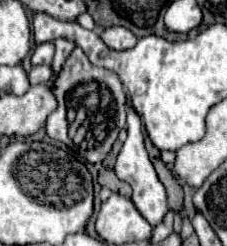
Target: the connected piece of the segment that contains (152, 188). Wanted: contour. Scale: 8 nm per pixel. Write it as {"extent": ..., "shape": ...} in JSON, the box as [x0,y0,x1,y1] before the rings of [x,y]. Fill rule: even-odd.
{"extent":[116,109,168,227],"shape":[[[130,109],[128,111],[128,137],[124,141],[124,147],[122,151],[118,153],[118,159],[116,159],[116,175],[118,179],[126,181],[130,187],[132,187],[132,203],[136,205],[136,209],[140,211],[140,215],[152,225],[156,227],[164,215],[168,213],[168,203],[166,203],[166,191],[164,191],[164,185],[160,183],[156,171],[154,171],[154,165],[150,163],[148,159],[148,153],[146,153],[146,147],[144,147],[144,135],[142,135],[142,123],[138,119],[138,115]]]}

